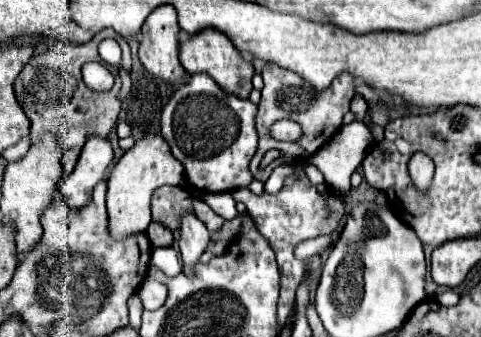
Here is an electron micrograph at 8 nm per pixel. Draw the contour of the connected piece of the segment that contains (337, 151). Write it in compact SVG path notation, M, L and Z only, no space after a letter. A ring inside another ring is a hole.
M358 120L342 126L324 148L310 156L310 164L324 174L324 180L330 188L334 188L338 194L348 194L352 189L351 175L374 143L370 124Z

